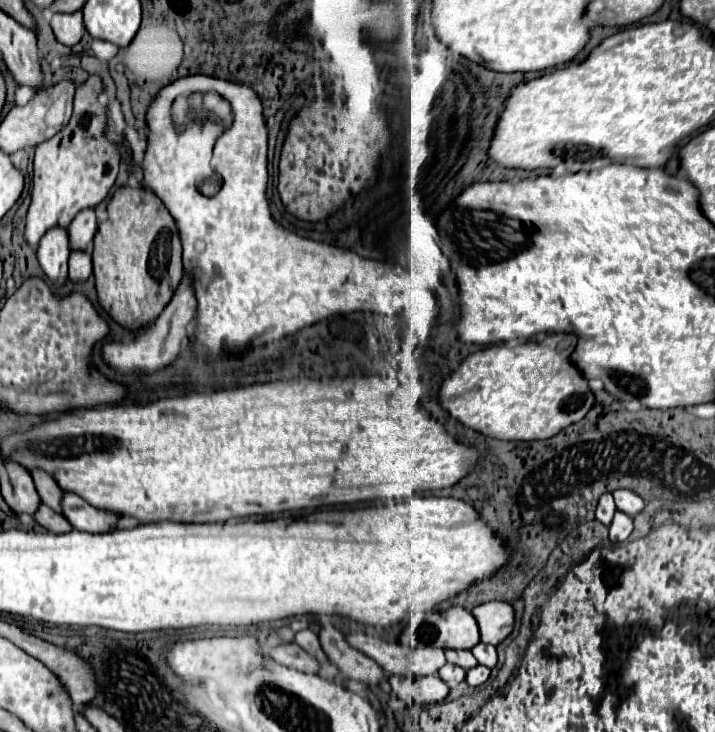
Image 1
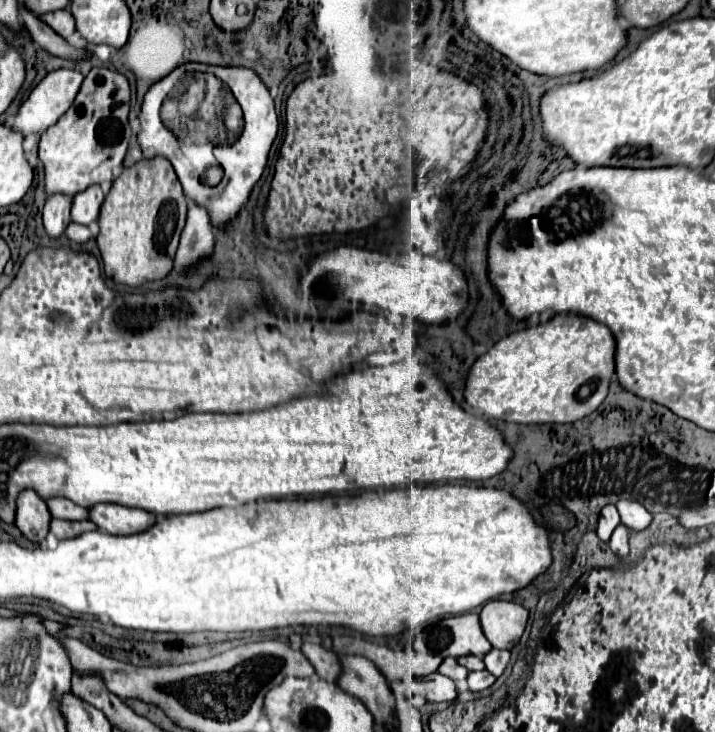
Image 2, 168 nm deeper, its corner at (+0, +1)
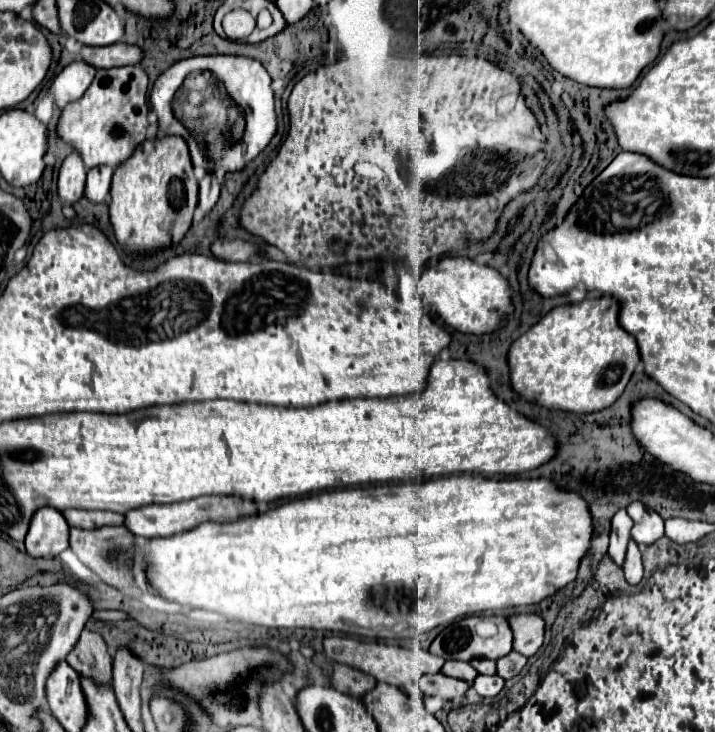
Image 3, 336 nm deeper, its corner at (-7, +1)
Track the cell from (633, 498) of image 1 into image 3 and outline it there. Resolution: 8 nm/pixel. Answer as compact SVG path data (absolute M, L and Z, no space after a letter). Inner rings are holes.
M632 502L628 508L630 518L634 520L632 526L632 538L638 544L650 546L656 542L660 536L664 536L664 520L660 514L656 514L652 508L644 506L642 502Z

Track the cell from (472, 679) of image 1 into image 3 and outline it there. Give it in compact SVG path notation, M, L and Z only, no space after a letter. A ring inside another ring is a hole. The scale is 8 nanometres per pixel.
M494 674L494 676L478 676L472 686L476 688L476 692L480 696L490 696L492 698L504 688L504 680L498 674Z

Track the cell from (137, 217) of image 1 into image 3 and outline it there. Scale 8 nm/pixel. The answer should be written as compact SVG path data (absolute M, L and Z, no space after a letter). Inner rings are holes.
M168 136L142 142L136 154L114 170L110 196L110 224L116 242L130 260L148 260L156 252L178 244L190 230L198 204L198 182L186 142Z

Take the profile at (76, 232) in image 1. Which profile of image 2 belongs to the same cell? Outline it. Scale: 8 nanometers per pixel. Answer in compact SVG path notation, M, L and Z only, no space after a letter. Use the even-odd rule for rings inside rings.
M89 186L89 190L83 190L73 198L73 208L71 208L71 220L89 226L91 222L97 220L99 208L103 204L105 194L101 192L101 186Z

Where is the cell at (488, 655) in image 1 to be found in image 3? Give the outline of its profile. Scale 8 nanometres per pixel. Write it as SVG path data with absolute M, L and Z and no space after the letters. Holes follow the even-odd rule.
M512 650L504 658L500 658L496 664L498 664L498 676L502 676L504 680L508 680L508 678L514 678L516 674L520 674L520 670L526 664L526 656L522 656L522 654L518 654L518 652Z

